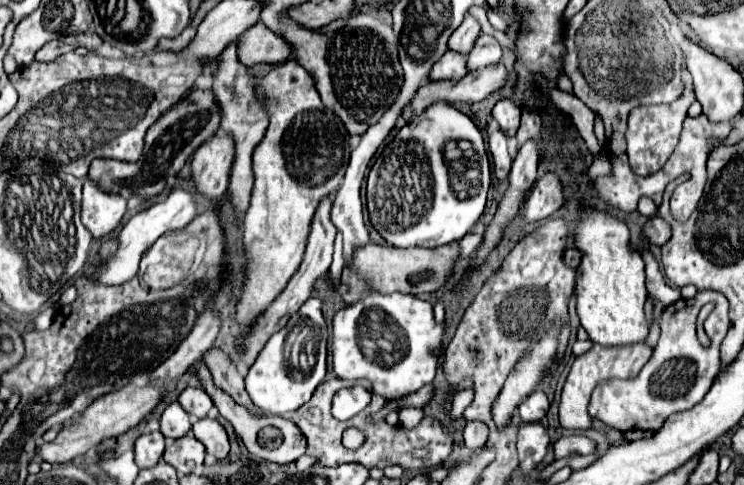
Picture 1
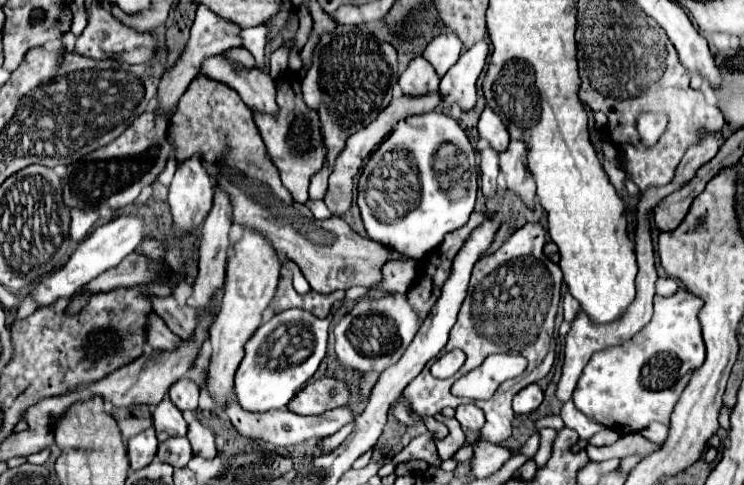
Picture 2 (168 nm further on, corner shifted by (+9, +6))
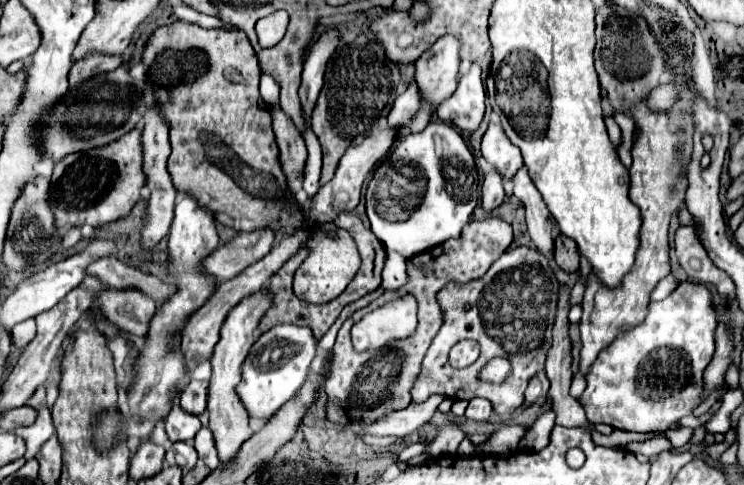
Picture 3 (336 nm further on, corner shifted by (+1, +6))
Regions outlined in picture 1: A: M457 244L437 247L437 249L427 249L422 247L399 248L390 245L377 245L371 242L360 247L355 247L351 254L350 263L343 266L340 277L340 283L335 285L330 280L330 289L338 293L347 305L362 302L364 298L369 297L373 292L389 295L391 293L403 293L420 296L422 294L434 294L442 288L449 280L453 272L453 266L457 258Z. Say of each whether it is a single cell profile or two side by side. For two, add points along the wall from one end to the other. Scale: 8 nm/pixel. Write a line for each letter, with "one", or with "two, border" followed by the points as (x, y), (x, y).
A: one

